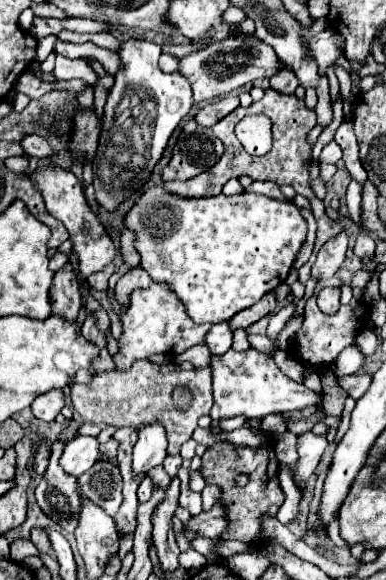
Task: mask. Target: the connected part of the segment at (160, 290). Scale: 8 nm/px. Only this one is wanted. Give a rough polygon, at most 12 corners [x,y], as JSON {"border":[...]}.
{"border":[[161,283],[107,297],[123,327],[117,371],[137,359],[185,353],[211,323],[193,323]]}

